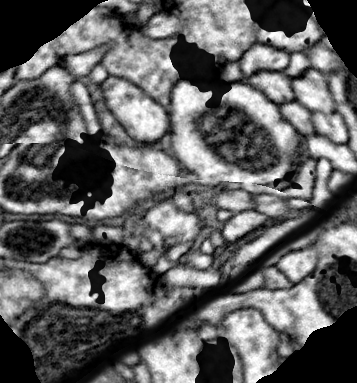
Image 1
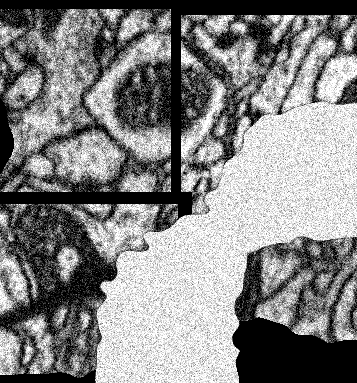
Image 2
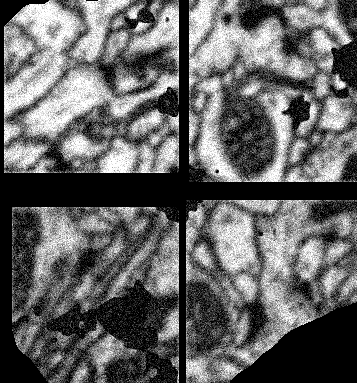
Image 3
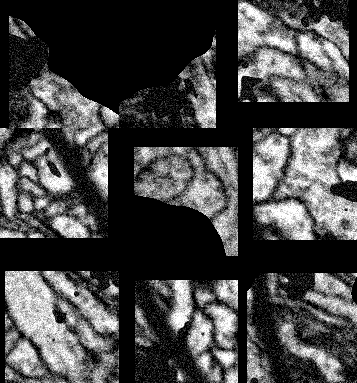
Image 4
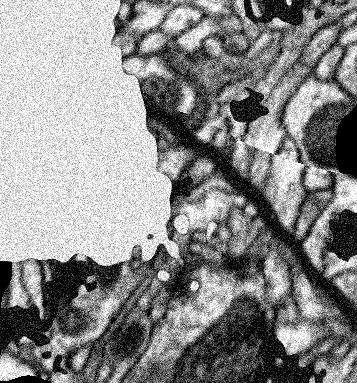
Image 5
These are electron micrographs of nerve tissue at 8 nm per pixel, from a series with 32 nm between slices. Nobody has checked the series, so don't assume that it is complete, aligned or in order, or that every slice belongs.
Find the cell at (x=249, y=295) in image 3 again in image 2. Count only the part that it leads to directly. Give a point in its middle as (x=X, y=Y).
(x=41, y=166)

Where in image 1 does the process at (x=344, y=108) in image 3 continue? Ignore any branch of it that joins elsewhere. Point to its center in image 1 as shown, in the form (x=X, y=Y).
(x=258, y=59)

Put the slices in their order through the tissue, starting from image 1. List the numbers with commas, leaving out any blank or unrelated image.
1, 4, 5, 2, 3

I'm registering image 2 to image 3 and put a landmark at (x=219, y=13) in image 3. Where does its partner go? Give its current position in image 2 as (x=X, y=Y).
(x=293, y=73)

